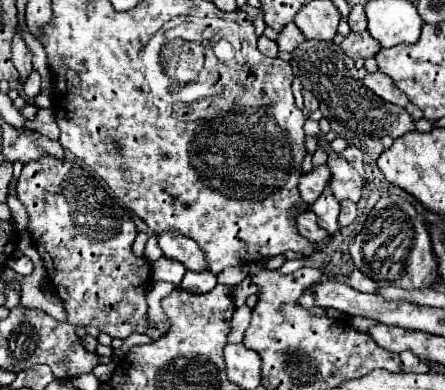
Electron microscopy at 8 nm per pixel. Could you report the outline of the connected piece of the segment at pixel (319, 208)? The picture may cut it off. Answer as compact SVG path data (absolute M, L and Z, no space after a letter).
M325 188L325 192L311 204L311 210L317 214L317 220L319 220L319 226L335 236L341 226L337 222L337 216L339 216L339 202L335 200L335 196L329 192L329 188Z

